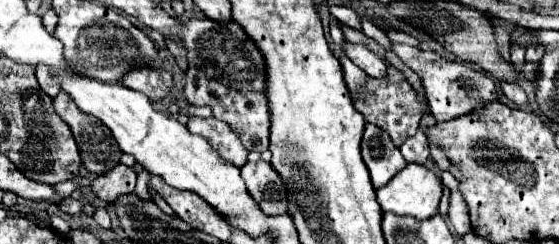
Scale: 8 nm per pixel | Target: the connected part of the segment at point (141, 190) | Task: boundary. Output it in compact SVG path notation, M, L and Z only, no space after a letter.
M141 173L139 179L137 179L137 185L135 185L137 197L145 197L145 201L153 201L153 197L151 197L151 193L149 193L149 189L147 189L147 181L149 181L149 179L151 179L149 173Z

